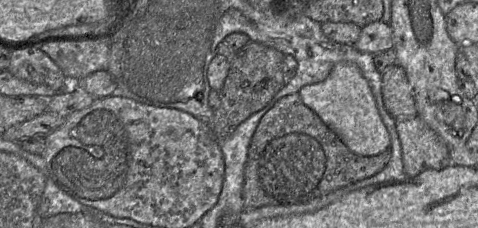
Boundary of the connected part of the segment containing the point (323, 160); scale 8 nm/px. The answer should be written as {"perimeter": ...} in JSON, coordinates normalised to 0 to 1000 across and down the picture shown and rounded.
{"perimeter":[[[615,408],[600,417],[586,439],[582,439],[573,465],[544,522],[540,553],[527,596],[525,627],[521,640],[517,706],[510,741],[510,811],[508,811],[508,886],[510,917],[533,917],[550,904],[607,904],[644,890],[646,882],[682,860],[707,829],[745,803],[749,794],[778,776],[795,759],[805,728],[814,715],[820,689],[818,662],[818,614],[816,645],[785,684],[753,684],[734,667],[728,645],[720,632],[713,605],[695,575],[672,522],[669,513],[644,474],[630,439],[626,408]]]}

